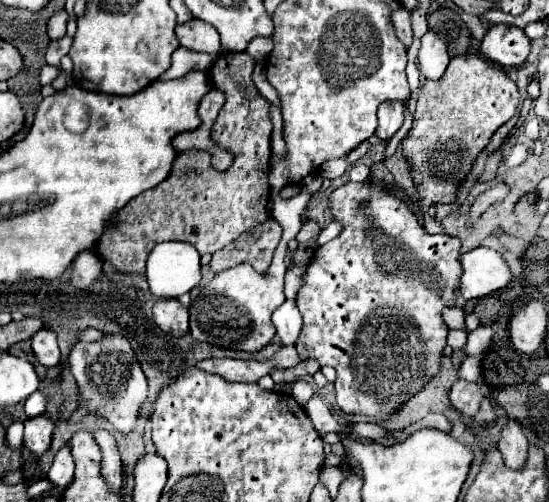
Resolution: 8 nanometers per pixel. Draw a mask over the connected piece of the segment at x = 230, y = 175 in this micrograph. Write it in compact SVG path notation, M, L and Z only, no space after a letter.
M222 52L208 70L212 86L224 92L226 98L222 112L212 126L210 138L234 156L232 166L224 172L216 172L210 166L208 152L180 152L170 176L156 188L132 198L104 228L96 252L104 262L110 262L116 272L144 274L152 248L166 240L184 240L202 256L212 254L236 240L242 232L270 218L268 172L272 156L272 116L270 102L252 82L254 64L256 60L248 52Z

